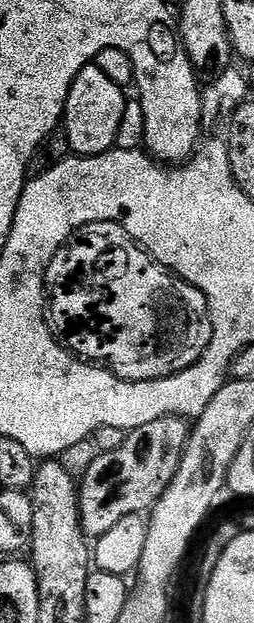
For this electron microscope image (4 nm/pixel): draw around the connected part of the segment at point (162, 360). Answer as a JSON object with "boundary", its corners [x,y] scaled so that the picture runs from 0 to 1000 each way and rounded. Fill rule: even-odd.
{"boundary":[[[358,356],[213,411],[173,445],[181,498],[232,547],[303,575],[390,584],[500,613],[650,607],[748,591],[835,544],[819,478],[614,421],[465,356]]]}

